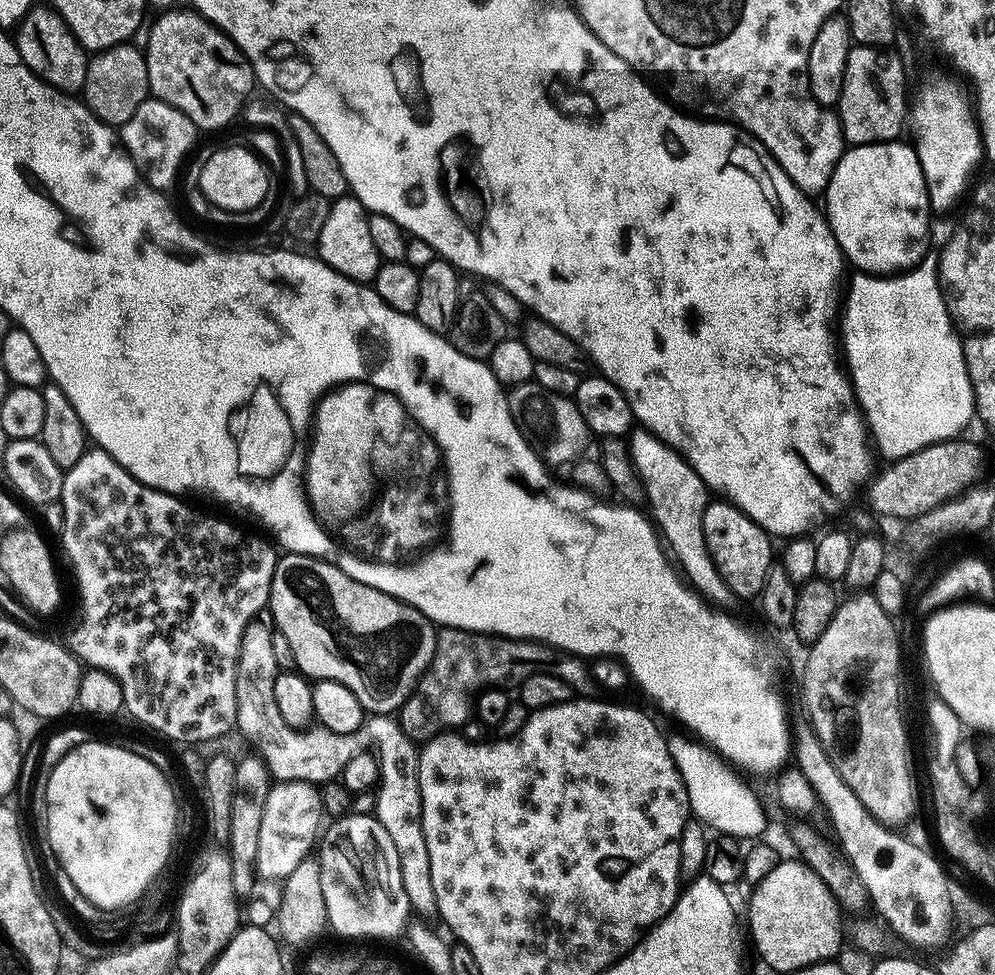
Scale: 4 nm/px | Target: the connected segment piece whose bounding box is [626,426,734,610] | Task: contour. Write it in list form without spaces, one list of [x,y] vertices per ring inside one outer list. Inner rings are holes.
[[[637,427],[627,437],[626,443],[628,454],[632,458],[632,466],[636,469],[644,486],[646,504],[652,507],[651,519],[674,560],[676,555],[675,563],[679,571],[705,601],[728,610],[728,607],[734,603],[734,597],[710,558],[710,550],[706,546],[706,534],[702,526],[704,511],[710,503],[710,489],[705,486],[700,475],[688,465],[687,460],[679,452],[673,450],[666,442],[659,440],[647,428]]]

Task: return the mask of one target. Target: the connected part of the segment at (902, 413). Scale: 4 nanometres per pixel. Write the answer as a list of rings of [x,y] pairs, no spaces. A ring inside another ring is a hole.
[[[925,258],[906,272],[890,276],[874,276],[871,274],[856,274],[852,280],[852,289],[847,289],[846,299],[842,304],[842,324],[844,320],[844,336],[842,332],[842,356],[846,361],[846,371],[852,381],[856,393],[856,403],[867,423],[875,447],[885,456],[885,461],[901,460],[903,456],[914,454],[931,444],[941,444],[943,440],[954,440],[971,420],[974,420],[974,405],[976,399],[972,393],[972,383],[968,377],[968,367],[964,361],[964,346],[962,337],[948,316],[948,308],[944,305],[944,293],[940,291],[938,264],[935,259]]]

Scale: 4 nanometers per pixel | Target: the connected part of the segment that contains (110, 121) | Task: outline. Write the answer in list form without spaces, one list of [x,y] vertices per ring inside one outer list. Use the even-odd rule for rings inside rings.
[[[129,42],[108,48],[105,52],[95,53],[88,62],[88,69],[86,70],[86,78],[84,79],[84,87],[82,89],[82,99],[88,105],[88,109],[102,123],[109,126],[124,125],[130,118],[130,114],[134,114],[134,110],[138,110],[138,106],[142,106],[142,102],[149,99],[150,96],[144,53],[139,47],[135,48],[134,45],[135,43]]]

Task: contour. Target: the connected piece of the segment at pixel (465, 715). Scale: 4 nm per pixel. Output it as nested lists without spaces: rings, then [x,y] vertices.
[[[441,627],[436,634],[434,658],[428,663],[428,669],[418,687],[408,695],[408,701],[400,707],[398,723],[400,728],[414,742],[427,742],[433,736],[449,730],[459,729],[465,722],[473,719],[474,704],[479,694],[485,689],[507,689],[507,684],[518,686],[530,674],[552,672],[562,682],[572,687],[573,693],[584,694],[590,685],[590,668],[581,657],[571,654],[558,655],[557,649],[538,640],[515,640],[512,636],[494,636],[490,632],[468,632],[464,628]]]

